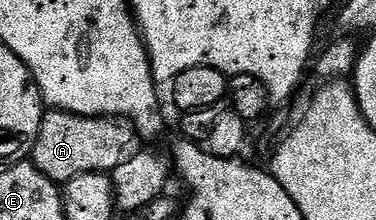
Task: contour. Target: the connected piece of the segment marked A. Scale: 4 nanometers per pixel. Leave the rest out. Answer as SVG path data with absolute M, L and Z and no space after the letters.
M60 109L44 112L41 131L30 160L50 181L62 187L77 175L106 173L110 175L121 163L129 163L133 155L141 152L141 139L130 121L117 117L82 117Z

